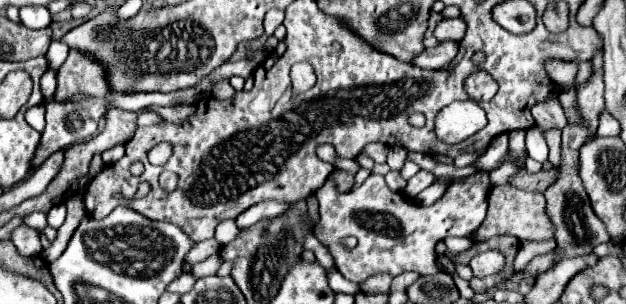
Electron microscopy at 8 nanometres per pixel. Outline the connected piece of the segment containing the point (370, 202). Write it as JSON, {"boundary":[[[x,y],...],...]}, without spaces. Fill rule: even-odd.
{"boundary":[[[476,172],[454,180],[446,194],[432,206],[422,206],[402,192],[392,192],[380,174],[370,174],[360,188],[344,194],[336,192],[332,180],[326,180],[316,192],[320,202],[316,238],[328,246],[338,272],[356,284],[376,274],[398,276],[402,272],[417,272],[420,276],[433,275],[440,272],[436,244],[448,236],[468,236],[482,224],[488,208],[488,188],[488,172]],[[348,236],[358,238],[358,246],[352,250],[342,246],[342,240]]]}

